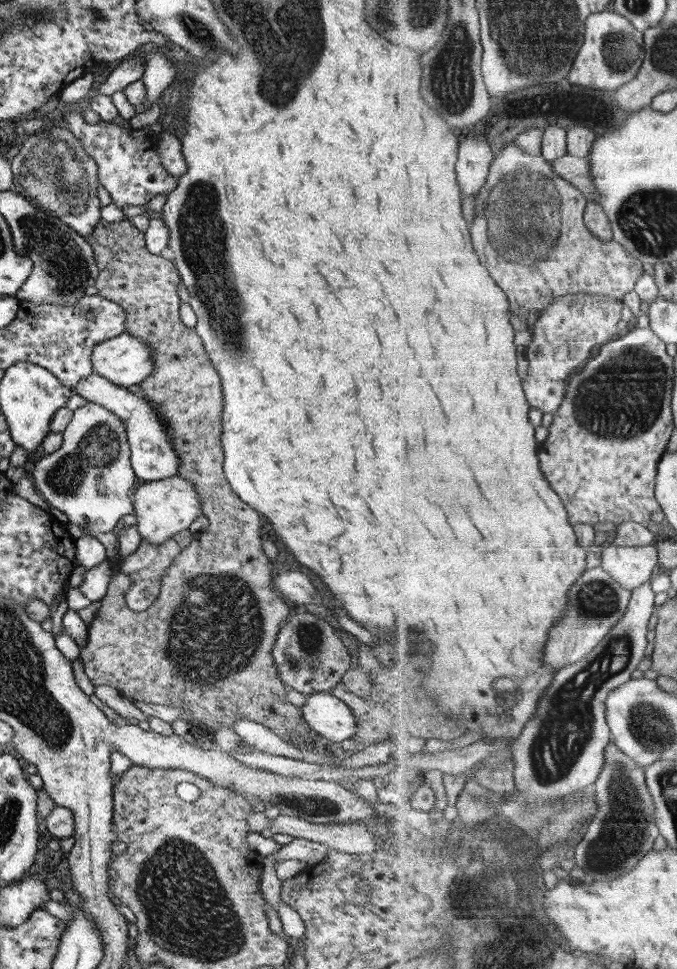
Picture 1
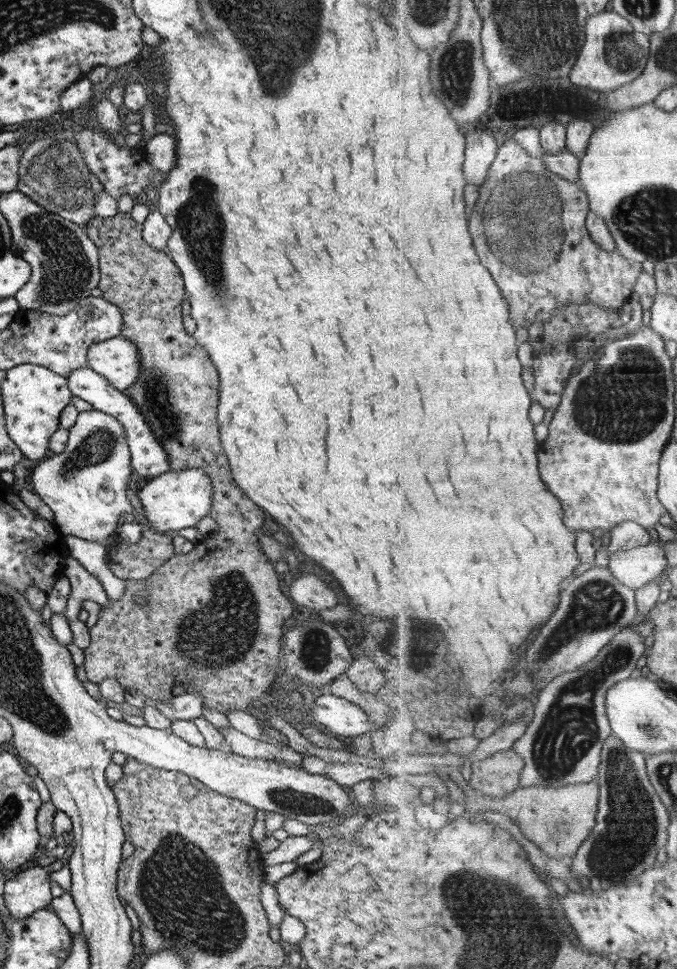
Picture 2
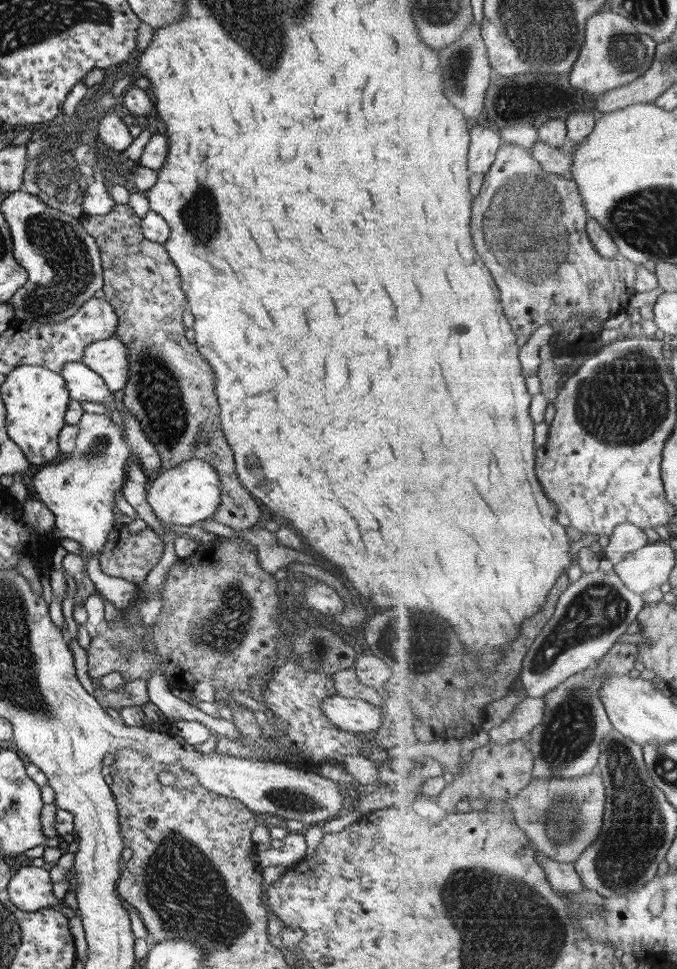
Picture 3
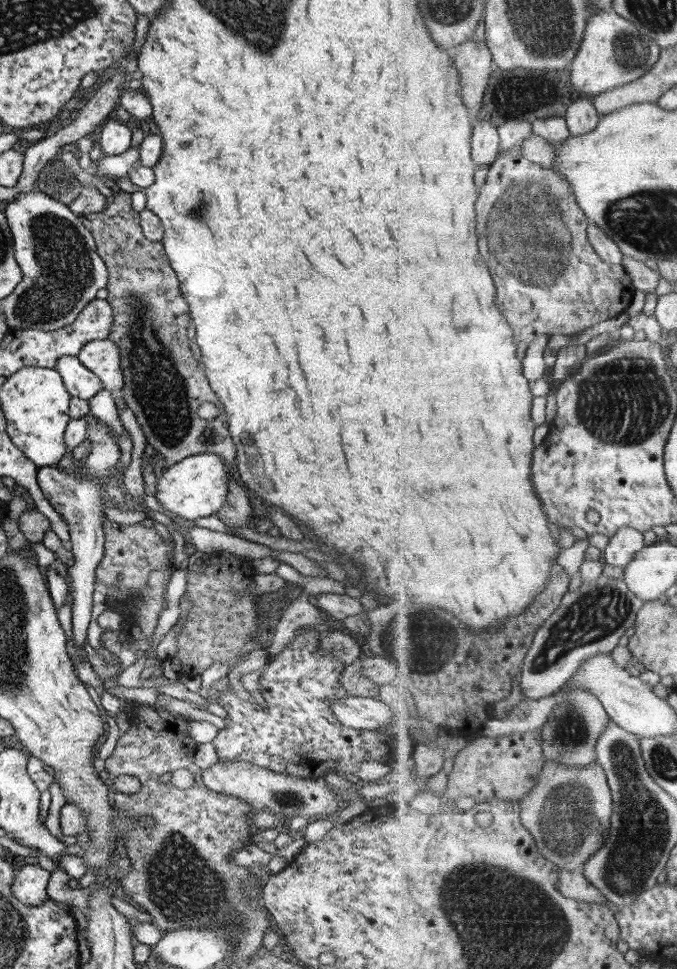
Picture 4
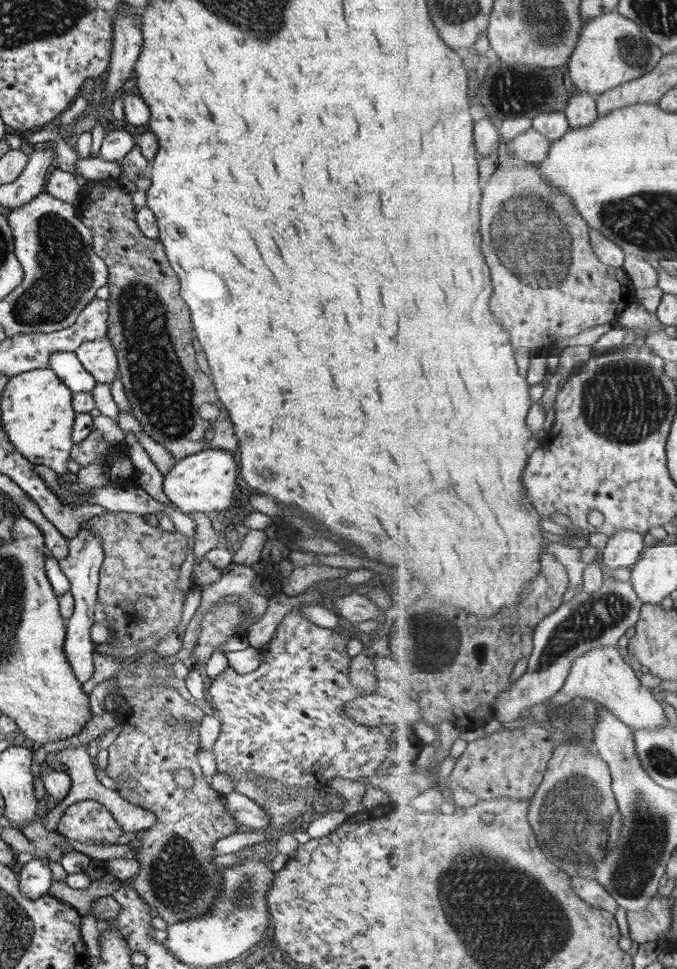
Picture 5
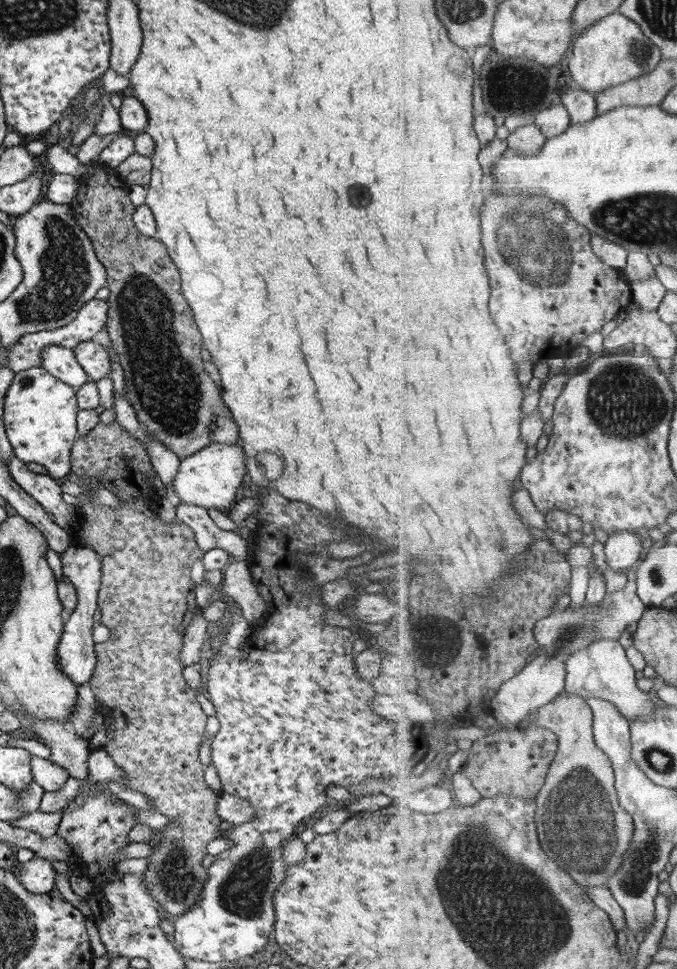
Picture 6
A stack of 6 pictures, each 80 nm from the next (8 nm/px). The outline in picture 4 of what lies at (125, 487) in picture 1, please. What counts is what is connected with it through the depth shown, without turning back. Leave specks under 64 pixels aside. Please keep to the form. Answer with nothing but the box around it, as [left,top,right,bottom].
[36,412,119,649]

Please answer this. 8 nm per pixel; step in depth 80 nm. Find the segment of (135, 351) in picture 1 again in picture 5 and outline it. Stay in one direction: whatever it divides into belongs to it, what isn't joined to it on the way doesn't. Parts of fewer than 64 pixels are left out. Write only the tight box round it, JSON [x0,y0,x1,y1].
[75,339,117,384]

